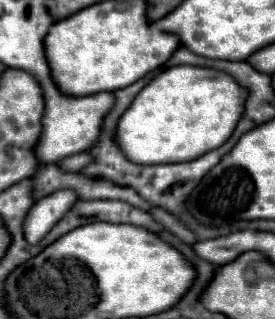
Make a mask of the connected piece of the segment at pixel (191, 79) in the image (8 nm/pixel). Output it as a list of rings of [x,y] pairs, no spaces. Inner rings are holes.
[[[172,66],[158,74],[132,102],[132,106],[124,112],[118,122],[118,142],[124,154],[132,162],[186,162],[206,154],[208,150],[220,148],[234,132],[236,122],[240,122],[240,114],[244,114],[248,90],[240,90],[236,80],[230,74],[224,74],[216,68],[200,68],[200,66]]]

